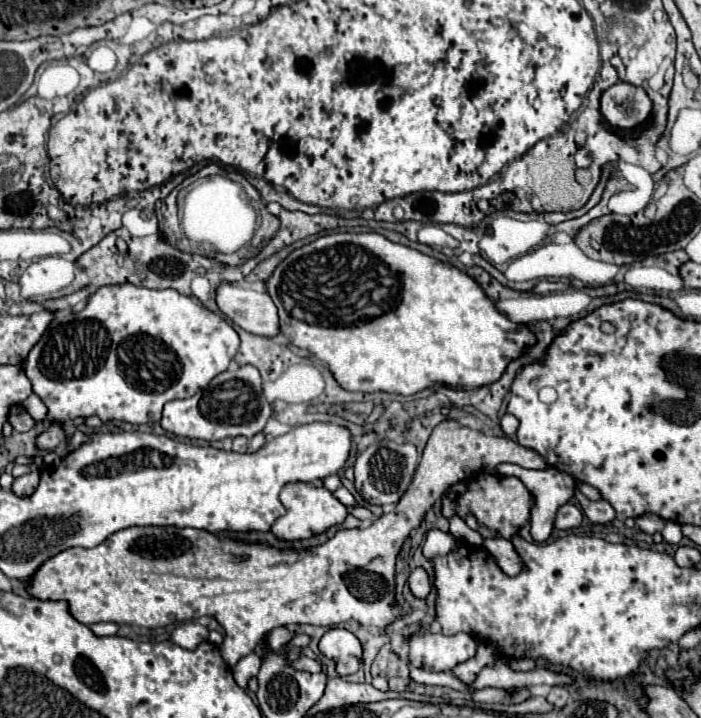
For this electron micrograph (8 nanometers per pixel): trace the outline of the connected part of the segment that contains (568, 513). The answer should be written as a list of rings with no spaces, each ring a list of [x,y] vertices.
[[[568,502],[558,508],[556,518],[554,518],[554,528],[570,530],[570,528],[578,528],[580,522],[582,522],[582,512],[572,502]]]

